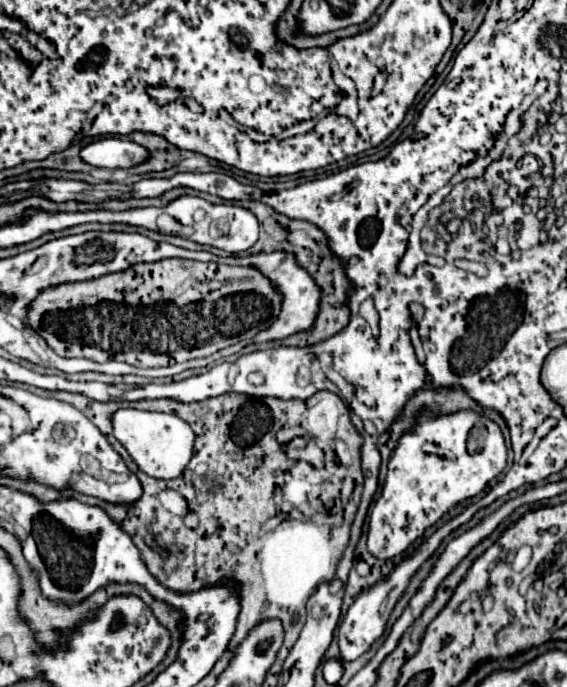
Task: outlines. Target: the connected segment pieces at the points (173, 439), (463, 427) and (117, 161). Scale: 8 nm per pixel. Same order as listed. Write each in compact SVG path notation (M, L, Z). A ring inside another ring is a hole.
M121 408L113 414L113 436L125 446L139 470L143 470L147 476L161 480L177 478L185 470L191 460L195 442L191 426L175 414L145 412L133 408Z
M421 412L417 416L417 426L411 434L403 434L399 440L399 446L395 448L391 460L389 460L389 472L381 490L381 498L375 502L371 516L369 516L369 532L367 532L367 550L379 558L379 560L391 560L399 554L403 554L417 538L423 536L427 528L431 528L435 522L439 522L453 506L457 506L461 500L475 498L485 490L485 486L497 478L507 464L507 446L503 440L503 434L499 426L479 414L473 412L461 412L461 414L447 414L431 418L429 412ZM473 426L483 426L487 430L485 448L479 454L467 452L467 436ZM423 444L435 444L441 448L447 448L453 452L453 460L441 460L437 456L429 456L423 452Z
M101 138L91 144L87 144L79 152L81 160L85 160L91 166L101 168L131 168L139 162L143 162L149 154L143 146L135 142L125 142L119 138Z

